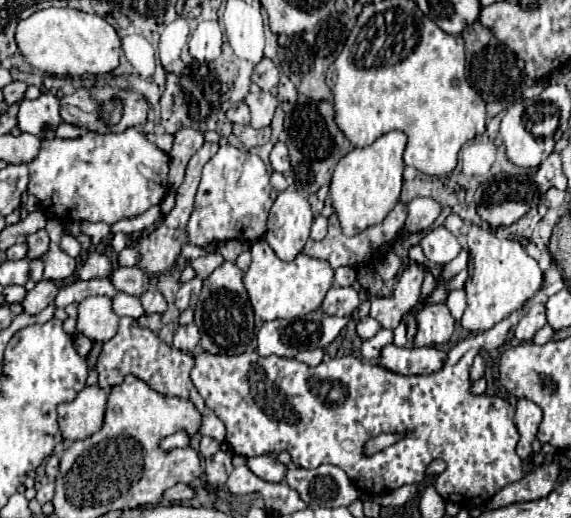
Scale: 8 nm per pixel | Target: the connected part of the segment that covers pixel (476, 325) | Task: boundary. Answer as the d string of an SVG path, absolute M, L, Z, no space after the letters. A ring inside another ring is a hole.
M450 214L444 226L460 240L462 248L466 248L470 254L468 280L466 280L468 306L460 320L462 328L466 328L468 332L484 332L494 324L498 324L500 320L504 320L510 312L522 308L524 302L538 292L544 274L538 262L530 258L518 242L498 238L494 232L476 224L468 224L456 214Z

